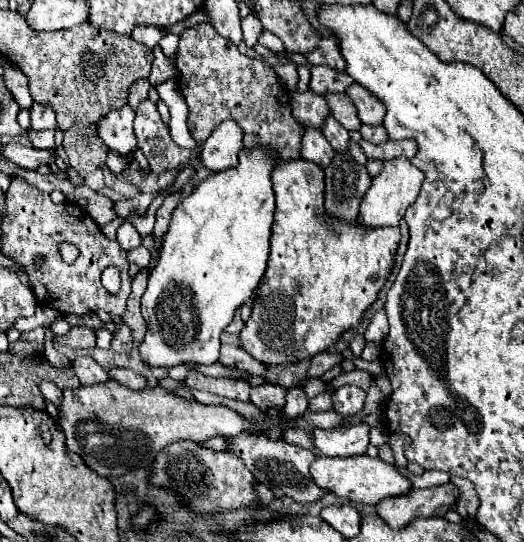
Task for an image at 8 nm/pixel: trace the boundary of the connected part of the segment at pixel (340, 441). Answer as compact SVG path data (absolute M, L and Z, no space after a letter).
M360 422L356 426L334 428L334 430L314 430L314 444L324 456L360 456L366 454L370 426Z

